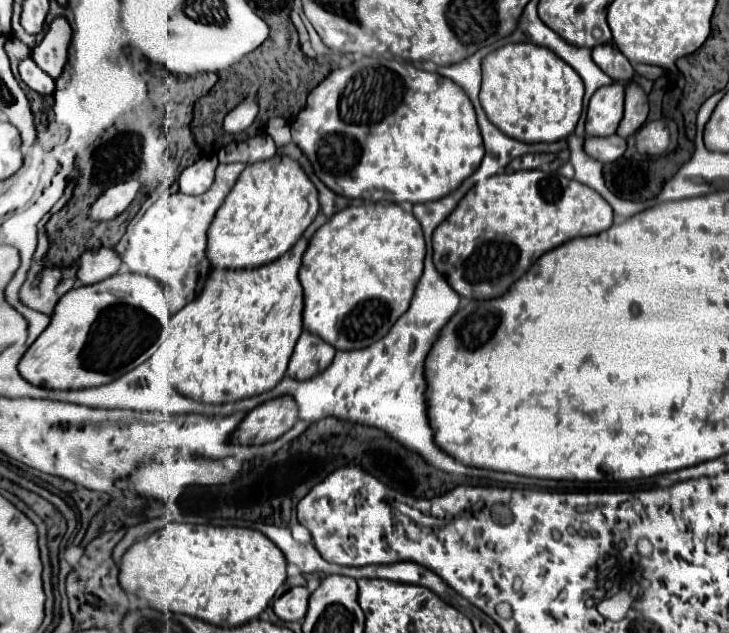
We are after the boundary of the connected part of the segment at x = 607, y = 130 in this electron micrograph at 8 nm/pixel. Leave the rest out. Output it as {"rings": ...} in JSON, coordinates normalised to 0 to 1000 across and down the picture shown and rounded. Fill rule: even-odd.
{"rings":[[[849,130],[822,139],[805,167],[802,205],[808,215],[838,215],[844,212],[855,186],[857,139]]]}

